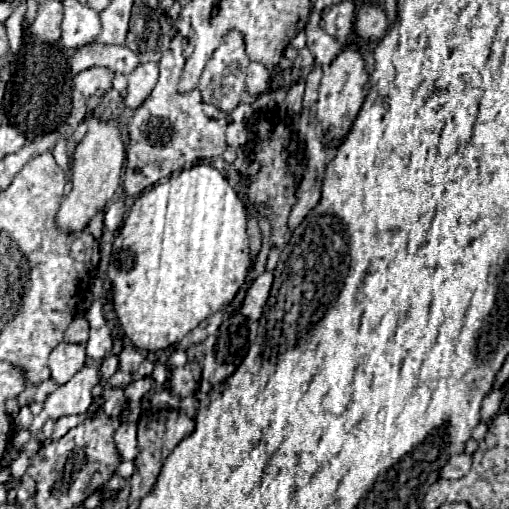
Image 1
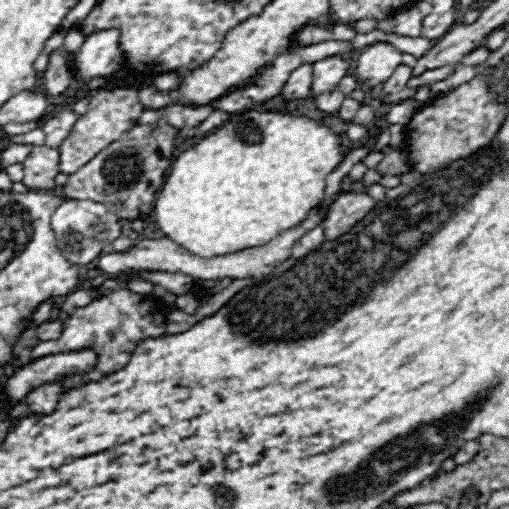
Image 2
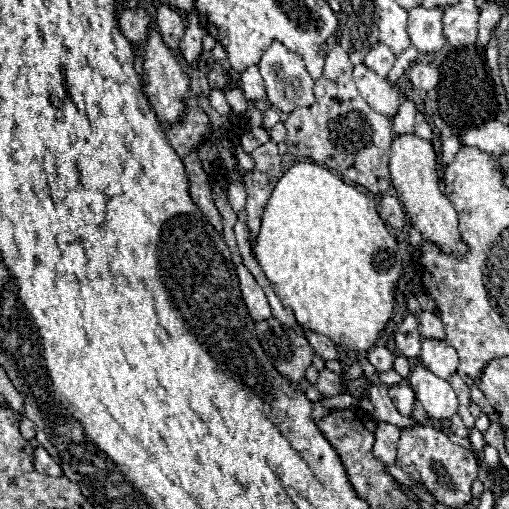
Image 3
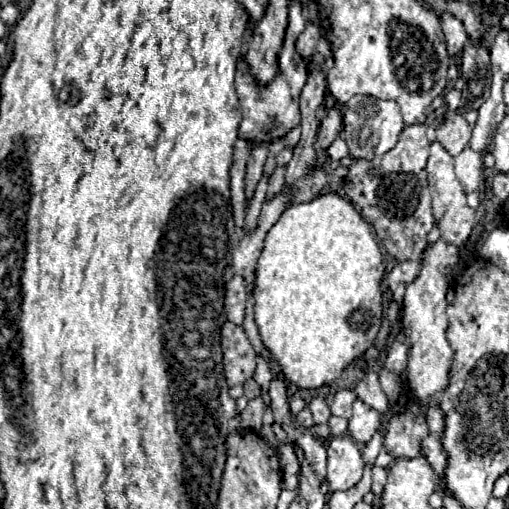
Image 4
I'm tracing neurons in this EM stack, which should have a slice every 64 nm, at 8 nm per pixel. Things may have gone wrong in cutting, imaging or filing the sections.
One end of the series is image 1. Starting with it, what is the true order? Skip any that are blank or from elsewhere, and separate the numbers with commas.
1, 3, 4, 2

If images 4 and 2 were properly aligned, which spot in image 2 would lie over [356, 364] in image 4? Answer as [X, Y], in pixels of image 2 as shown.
[288, 110]

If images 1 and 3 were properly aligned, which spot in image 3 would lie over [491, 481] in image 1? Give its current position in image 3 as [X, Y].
[17, 481]

